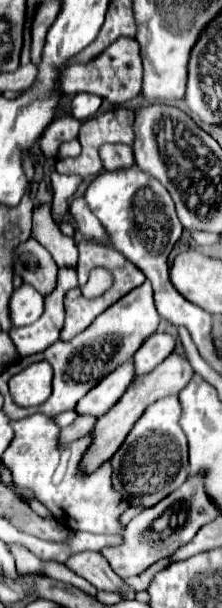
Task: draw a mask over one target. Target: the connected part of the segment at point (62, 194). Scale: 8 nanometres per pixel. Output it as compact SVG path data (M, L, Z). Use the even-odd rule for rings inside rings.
M57 171L51 175L53 217L55 219L63 219L63 215L69 211L69 203L67 201L73 197L73 193L81 185L81 181L83 181L83 177L79 177L79 175L61 175Z

